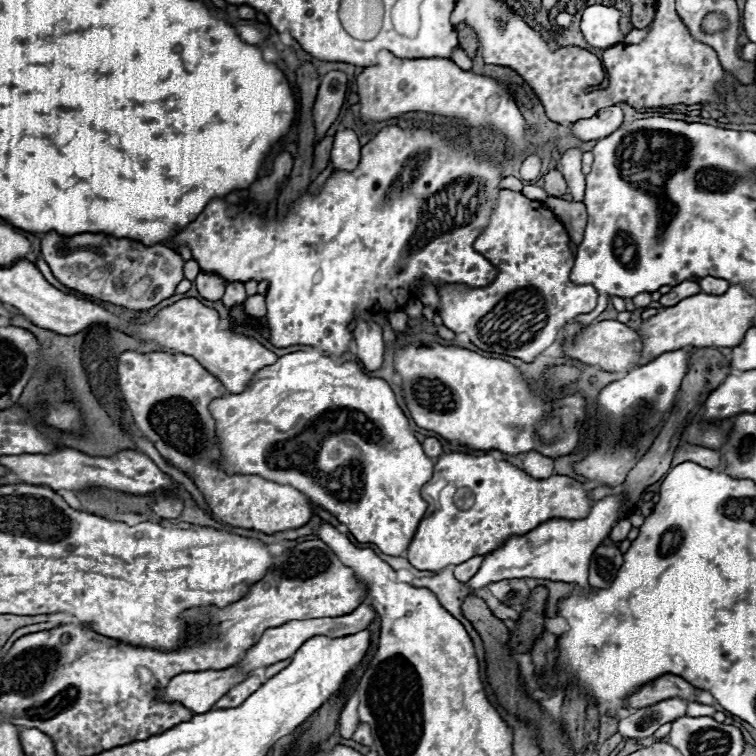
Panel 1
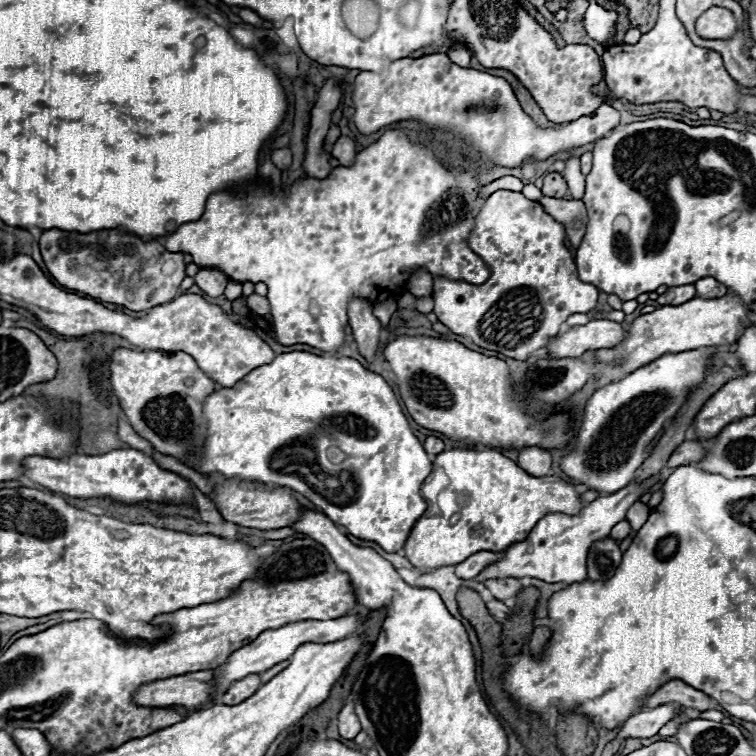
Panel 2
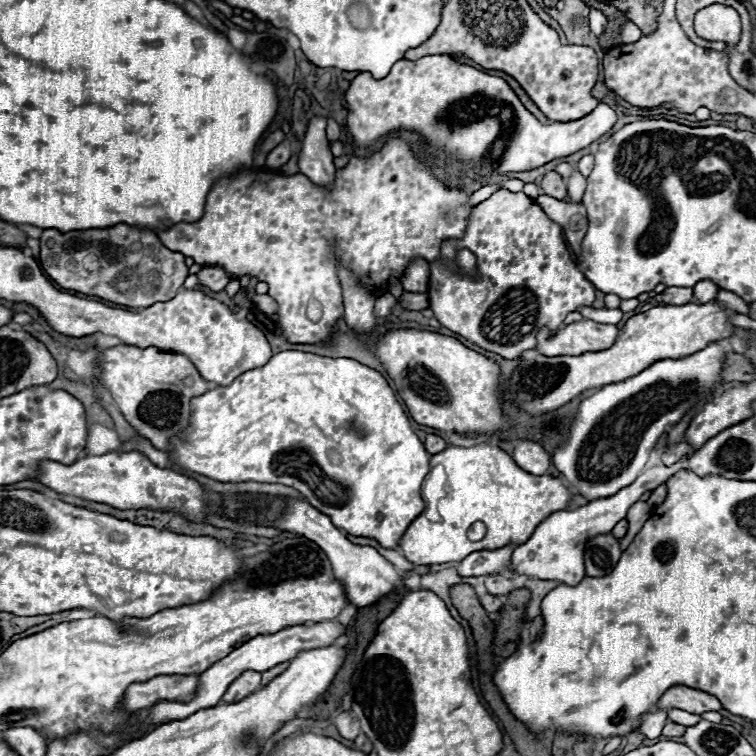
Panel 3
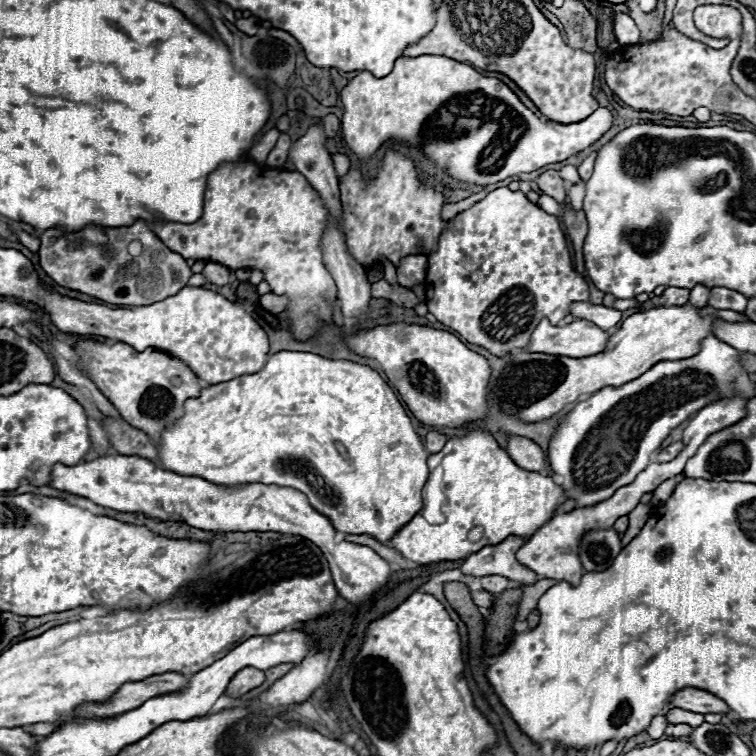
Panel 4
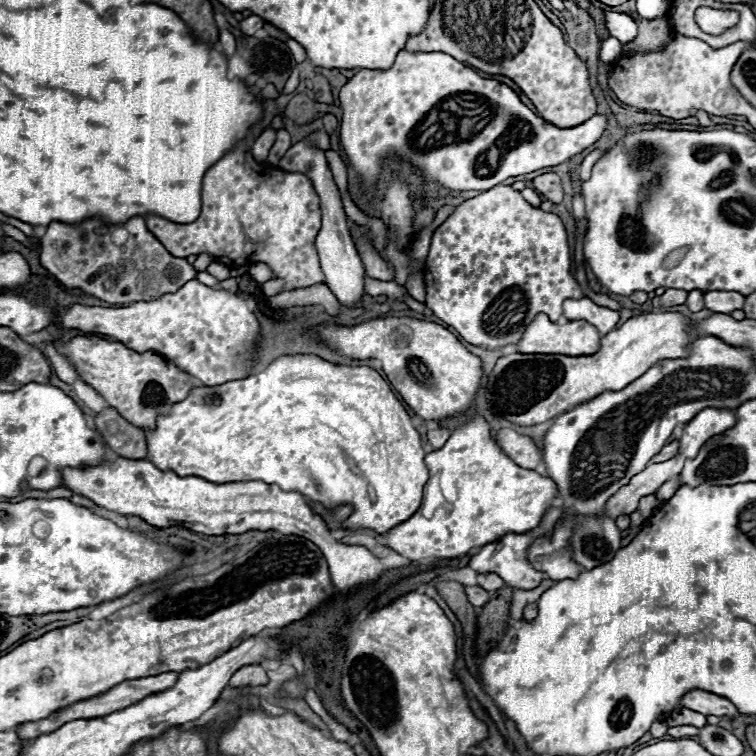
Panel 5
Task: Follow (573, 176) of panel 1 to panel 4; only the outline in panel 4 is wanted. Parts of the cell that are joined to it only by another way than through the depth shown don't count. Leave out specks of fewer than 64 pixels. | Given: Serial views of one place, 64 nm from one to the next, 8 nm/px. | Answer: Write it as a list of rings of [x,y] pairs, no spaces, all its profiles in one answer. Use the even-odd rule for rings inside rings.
[[[584,182],[574,184],[574,186],[570,188],[568,196],[570,196],[570,206],[572,206],[574,210],[582,210],[582,200],[584,200]]]

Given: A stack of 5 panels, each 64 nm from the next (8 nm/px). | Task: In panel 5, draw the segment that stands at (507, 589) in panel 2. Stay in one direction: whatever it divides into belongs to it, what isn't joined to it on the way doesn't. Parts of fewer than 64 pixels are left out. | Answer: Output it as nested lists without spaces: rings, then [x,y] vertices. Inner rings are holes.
[[[484,572],[484,574],[478,574],[478,584],[488,590],[488,592],[494,592],[494,590],[500,590],[504,586],[504,580],[492,572]]]

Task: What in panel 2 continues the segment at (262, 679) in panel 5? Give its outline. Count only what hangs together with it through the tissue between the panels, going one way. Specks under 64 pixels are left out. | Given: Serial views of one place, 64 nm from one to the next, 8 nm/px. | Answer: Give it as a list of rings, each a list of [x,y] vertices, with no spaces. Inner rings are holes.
[[[250,674],[238,682],[234,682],[226,694],[220,698],[222,704],[228,704],[228,706],[234,706],[234,704],[240,704],[244,702],[246,698],[250,698],[256,690],[260,688],[260,676],[258,674]]]

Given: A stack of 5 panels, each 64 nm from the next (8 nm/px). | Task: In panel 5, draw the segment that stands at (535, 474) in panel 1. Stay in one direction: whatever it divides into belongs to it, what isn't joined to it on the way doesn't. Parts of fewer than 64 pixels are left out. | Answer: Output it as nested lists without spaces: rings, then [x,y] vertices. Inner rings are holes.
[[[502,428],[502,430],[496,432],[494,440],[496,440],[498,446],[502,448],[502,452],[504,452],[508,458],[512,458],[518,466],[528,468],[528,470],[536,470],[536,468],[540,466],[540,460],[542,460],[542,458],[540,458],[538,446],[536,446],[530,438],[518,434],[516,430],[512,430],[512,428]]]

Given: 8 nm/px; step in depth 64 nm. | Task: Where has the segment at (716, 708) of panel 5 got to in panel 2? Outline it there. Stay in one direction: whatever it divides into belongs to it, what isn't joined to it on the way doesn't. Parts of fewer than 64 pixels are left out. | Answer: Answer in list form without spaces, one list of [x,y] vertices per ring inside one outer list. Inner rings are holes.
[[[680,680],[666,682],[656,694],[648,696],[644,702],[646,708],[656,708],[662,704],[678,704],[682,708],[696,708],[700,712],[716,706],[716,702],[708,694],[704,694],[702,690],[696,690]]]

